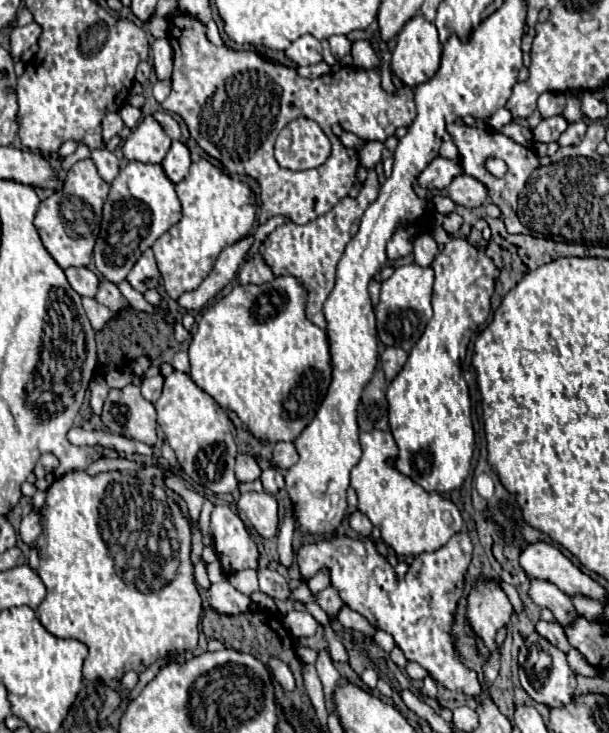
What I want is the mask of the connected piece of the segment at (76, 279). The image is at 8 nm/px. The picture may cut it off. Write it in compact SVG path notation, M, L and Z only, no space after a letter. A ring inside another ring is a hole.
M82 266L82 268L68 268L66 270L66 278L68 278L68 282L70 282L70 286L80 294L80 296L90 296L90 298L94 298L94 294L98 292L98 276L90 270L90 268L86 268L86 266Z

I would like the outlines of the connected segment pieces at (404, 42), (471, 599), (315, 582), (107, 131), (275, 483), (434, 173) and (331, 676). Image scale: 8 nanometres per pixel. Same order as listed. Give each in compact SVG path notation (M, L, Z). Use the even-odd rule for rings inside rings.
M414 16L404 24L404 28L398 34L398 40L396 40L396 46L392 52L390 68L406 86L414 88L422 82L428 82L438 72L440 56L442 56L442 44L438 40L436 26L428 20L424 20L422 16Z
M480 582L468 596L468 616L474 634L478 636L482 656L490 656L496 650L494 634L506 626L514 614L508 596L496 586L496 582Z
M318 572L314 578L308 580L308 588L312 594L320 594L324 588L330 586L330 576L328 572Z
M116 112L106 114L104 120L102 120L102 138L104 138L104 142L110 142L110 138L116 136L122 128L124 128L124 122Z
M264 470L262 472L262 476L260 476L260 480L262 480L262 484L264 484L264 490L266 492L270 492L270 494L280 494L280 490L284 488L284 476L282 476L282 472L280 470Z
M434 158L430 166L418 176L418 182L422 188L428 190L444 190L450 186L450 182L462 174L462 164L458 160L448 160L448 158Z
M320 650L318 652L318 660L316 660L316 670L318 670L318 676L324 684L324 694L326 694L326 708L328 712L334 712L334 704L332 704L332 692L336 688L336 684L340 682L340 674L336 672L334 664L332 664L332 658L330 658L330 652L328 650Z

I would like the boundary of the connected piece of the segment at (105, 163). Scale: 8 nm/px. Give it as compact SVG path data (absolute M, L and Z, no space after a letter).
M108 148L92 150L92 160L94 160L96 168L98 168L98 174L106 182L112 182L118 176L118 158Z

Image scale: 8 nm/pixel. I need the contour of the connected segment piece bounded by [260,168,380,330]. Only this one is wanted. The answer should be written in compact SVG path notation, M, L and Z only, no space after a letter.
M368 170L366 182L360 190L360 194L356 198L344 198L342 202L338 202L328 216L318 216L314 222L308 222L304 226L296 226L292 222L286 222L282 226L278 226L262 244L260 244L260 254L264 256L266 264L272 268L274 276L284 276L284 274L292 274L296 278L300 278L300 282L304 284L304 288L308 290L308 306L306 306L306 316L322 330L326 330L326 320L322 314L322 306L326 302L326 298L330 296L330 290L334 290L334 282L336 282L336 266L338 266L338 258L342 258L342 250L346 248L346 244L350 242L350 238L354 238L354 234L358 232L358 222L362 220L364 210L368 208L366 204L372 204L378 196L380 190L380 182L378 182L378 174L376 170Z

